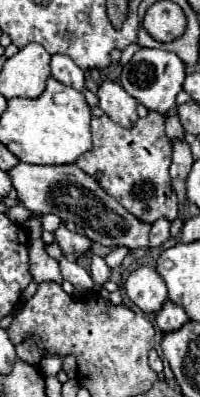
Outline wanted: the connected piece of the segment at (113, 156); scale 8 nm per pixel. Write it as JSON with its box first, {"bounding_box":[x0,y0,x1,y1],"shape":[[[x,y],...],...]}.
{"bounding_box":[77,111,177,223],"shape":[[[149,111],[145,117],[139,117],[131,127],[121,127],[107,115],[103,117],[93,117],[91,119],[91,131],[93,131],[93,149],[85,153],[83,157],[77,159],[77,167],[83,169],[87,175],[91,175],[109,195],[117,197],[129,213],[135,217],[141,217],[143,221],[155,223],[159,217],[169,217],[173,221],[177,217],[177,195],[173,193],[171,187],[171,177],[169,177],[169,161],[171,161],[171,141],[165,135],[163,127],[163,115],[157,111]]]}

